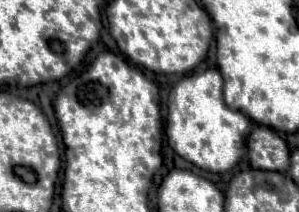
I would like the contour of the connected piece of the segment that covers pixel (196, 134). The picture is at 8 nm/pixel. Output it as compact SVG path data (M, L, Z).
M208 68L202 73L182 77L168 97L168 145L174 149L174 153L210 173L230 171L246 153L246 139L252 131L252 119L226 107L222 97L222 83L224 81L220 71Z

